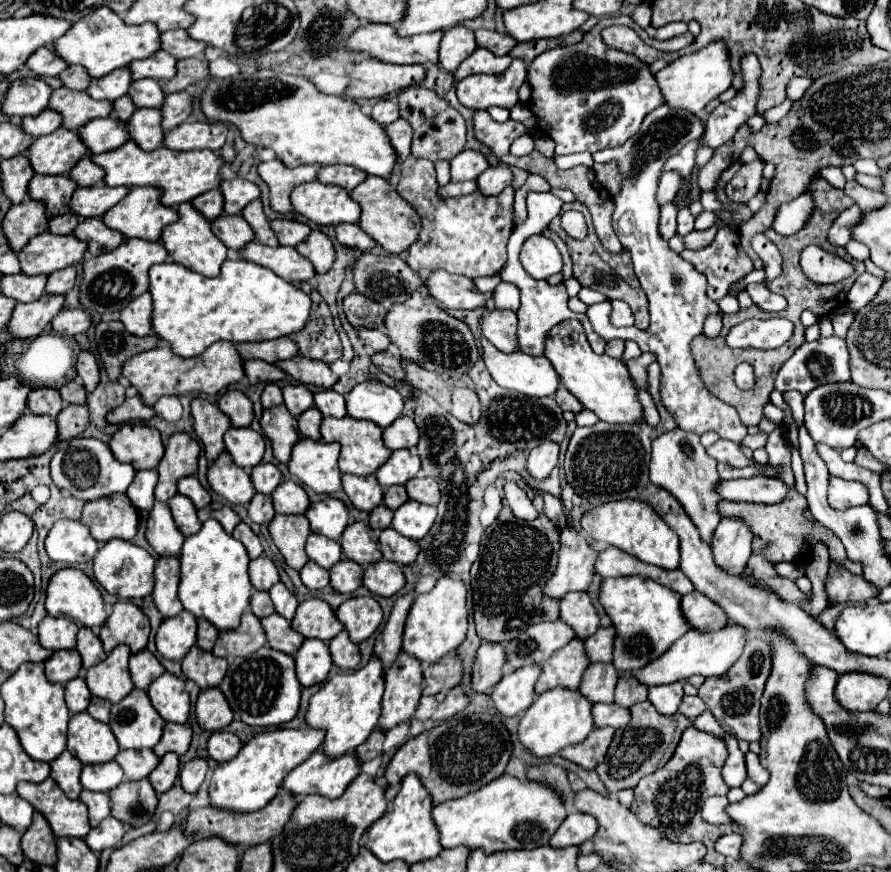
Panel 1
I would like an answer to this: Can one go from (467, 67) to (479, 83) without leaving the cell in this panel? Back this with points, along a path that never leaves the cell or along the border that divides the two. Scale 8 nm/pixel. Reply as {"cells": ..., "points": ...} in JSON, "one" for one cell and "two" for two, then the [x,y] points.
{"cells":"two","points":[[457,83],[474,74],[501,74],[506,71],[506,68],[510,67],[513,59]]}

